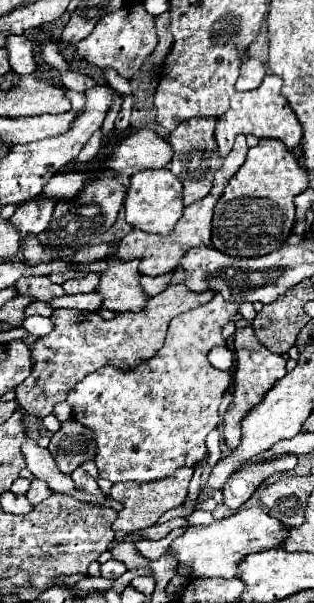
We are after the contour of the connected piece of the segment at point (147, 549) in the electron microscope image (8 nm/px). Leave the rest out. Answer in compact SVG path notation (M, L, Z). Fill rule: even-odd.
M171 533L165 537L165 539L161 539L161 541L137 541L135 543L135 547L137 547L137 551L143 555L143 557L147 557L147 559L159 559L163 553L165 553L165 547L169 547L169 543L171 543L173 539L171 539Z

